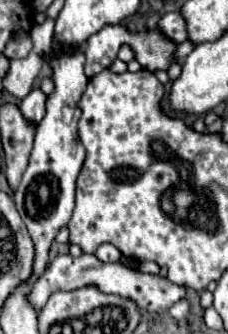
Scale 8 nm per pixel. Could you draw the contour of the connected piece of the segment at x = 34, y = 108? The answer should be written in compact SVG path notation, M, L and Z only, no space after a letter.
M41 89L31 91L31 93L21 101L19 109L21 109L23 117L25 117L31 125L39 125L41 119L45 117L45 101L47 101L47 97L45 97L45 93L43 93Z

